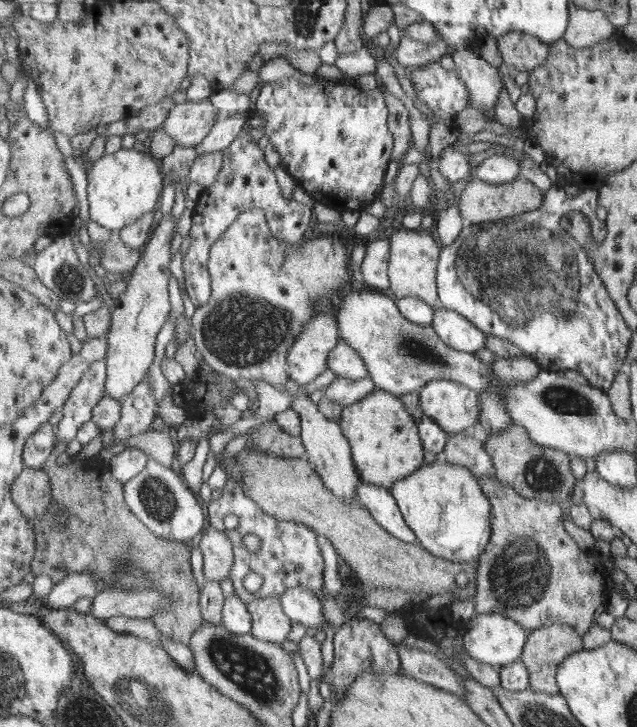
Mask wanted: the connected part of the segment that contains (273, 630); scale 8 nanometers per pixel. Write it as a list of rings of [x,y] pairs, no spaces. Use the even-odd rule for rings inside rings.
[[[277,596],[254,599],[248,604],[252,614],[252,633],[261,640],[281,644],[291,632],[291,618],[283,612]]]

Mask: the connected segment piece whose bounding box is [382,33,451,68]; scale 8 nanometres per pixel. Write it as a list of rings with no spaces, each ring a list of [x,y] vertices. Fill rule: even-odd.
[[[440,33],[436,41],[431,44],[411,40],[410,37],[401,35],[399,45],[391,56],[387,55],[386,51],[382,52],[383,58],[385,58],[389,64],[393,58],[406,68],[439,61],[439,58],[443,58],[443,54],[448,53],[451,54],[451,52],[448,52],[447,41]]]

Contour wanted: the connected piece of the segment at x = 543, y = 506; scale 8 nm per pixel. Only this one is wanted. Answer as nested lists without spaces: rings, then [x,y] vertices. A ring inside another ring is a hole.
[[[494,473],[477,476],[484,493],[488,495],[488,499],[492,502],[492,537],[489,544],[486,546],[485,552],[478,558],[477,564],[477,592],[475,596],[475,611],[480,614],[499,613],[504,614],[507,618],[512,618],[515,622],[520,623],[526,630],[532,632],[543,626],[554,625],[557,623],[572,626],[577,632],[583,636],[591,630],[591,626],[595,624],[595,614],[599,606],[605,606],[611,594],[609,593],[610,578],[608,570],[605,570],[605,565],[602,564],[603,556],[597,554],[593,550],[581,549],[575,540],[571,538],[571,534],[567,532],[565,524],[563,524],[563,504],[549,500],[531,499],[524,495],[520,495],[513,487],[507,484],[502,484],[501,481],[496,479]]]

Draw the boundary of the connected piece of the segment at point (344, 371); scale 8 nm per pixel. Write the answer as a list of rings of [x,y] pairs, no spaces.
[[[349,343],[339,344],[328,359],[329,369],[336,373],[337,377],[357,381],[369,377],[365,359]]]

